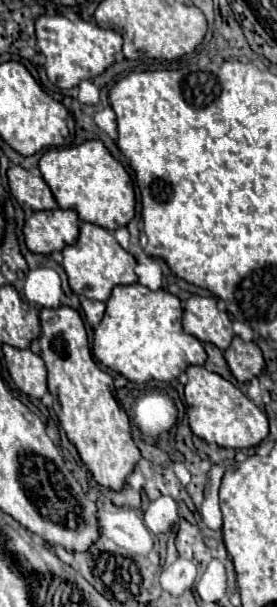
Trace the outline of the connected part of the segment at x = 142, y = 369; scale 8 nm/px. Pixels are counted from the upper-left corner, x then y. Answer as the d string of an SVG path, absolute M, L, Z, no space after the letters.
M139 283L117 285L117 287L113 287L113 293L105 305L107 305L105 315L93 333L93 355L107 369L121 373L123 377L127 377L133 383L145 383L151 379L153 381L173 381L189 365L203 365L205 363L207 355L205 355L203 343L197 337L187 335L181 327L181 317L183 317L181 301L175 295L167 293L165 289L151 291Z

